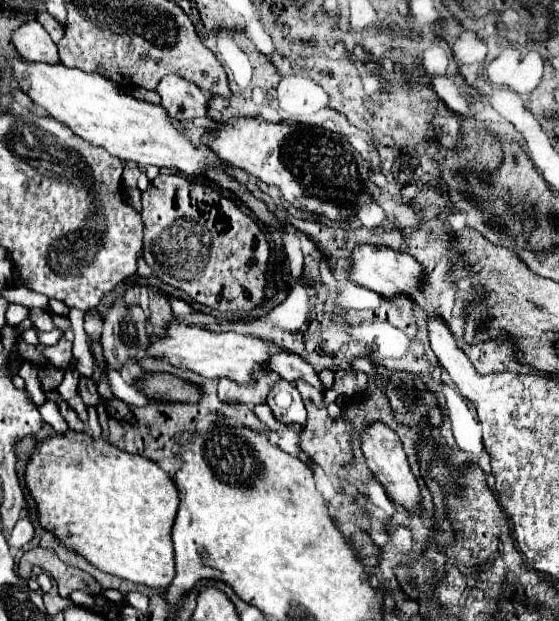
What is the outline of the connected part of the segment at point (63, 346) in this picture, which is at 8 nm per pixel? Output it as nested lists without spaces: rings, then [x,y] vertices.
[[[61,337],[59,343],[43,349],[43,359],[45,359],[47,363],[51,363],[53,367],[57,367],[57,369],[67,369],[67,367],[73,363],[71,343],[69,343],[65,337]]]

